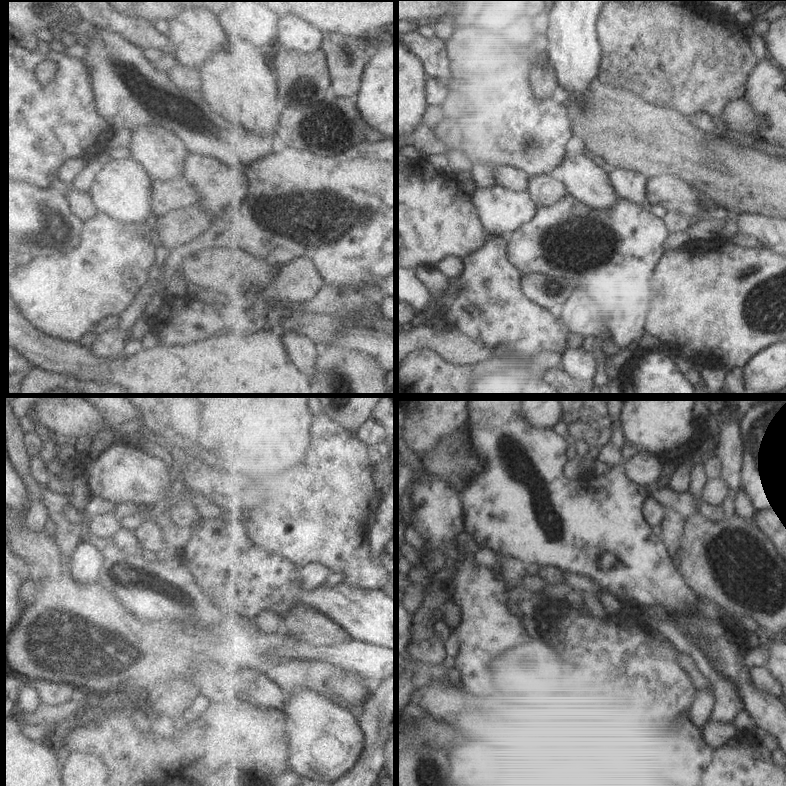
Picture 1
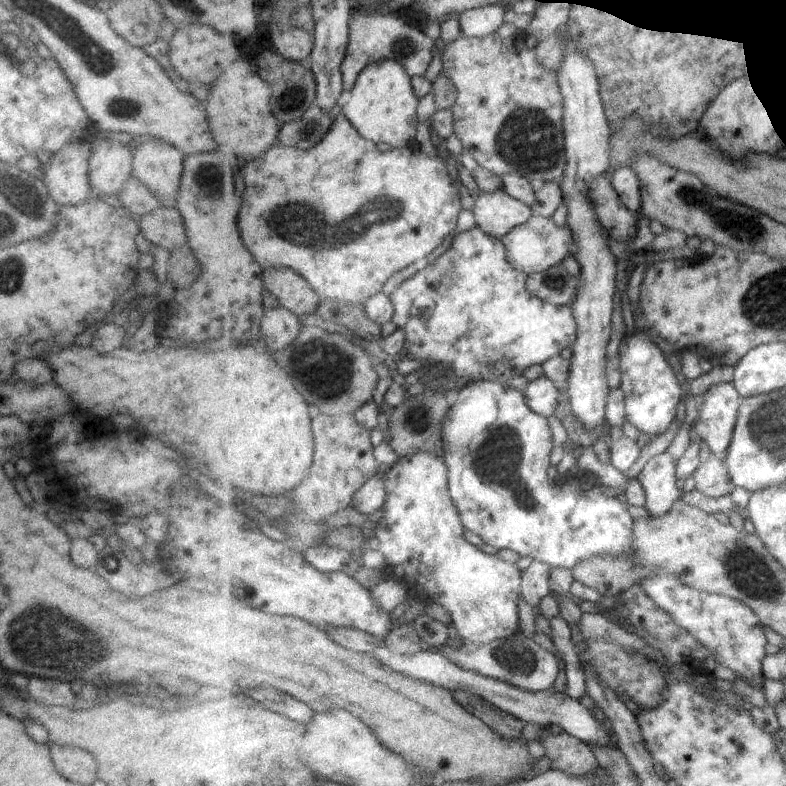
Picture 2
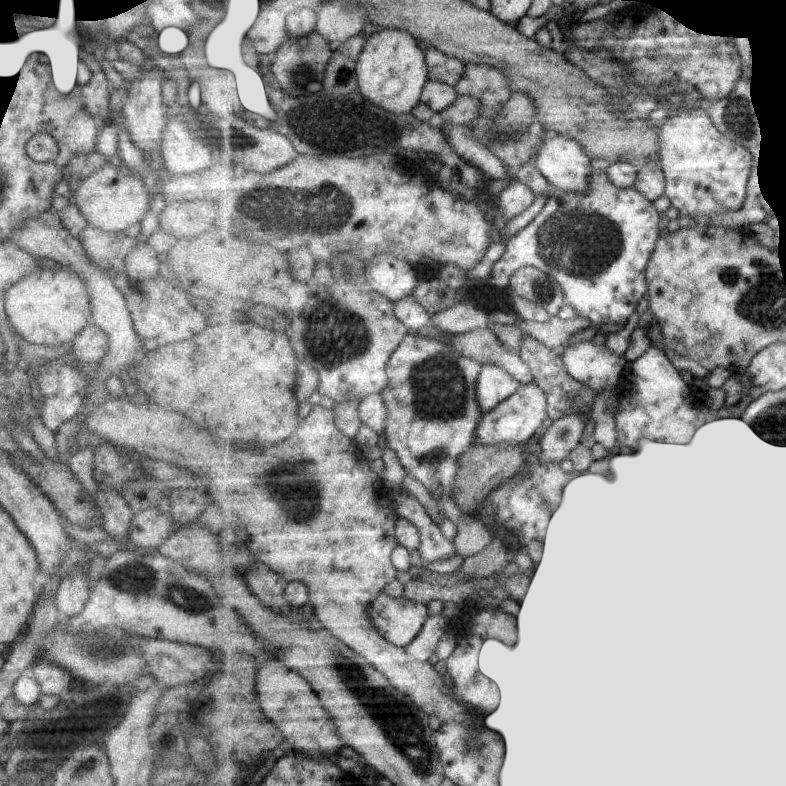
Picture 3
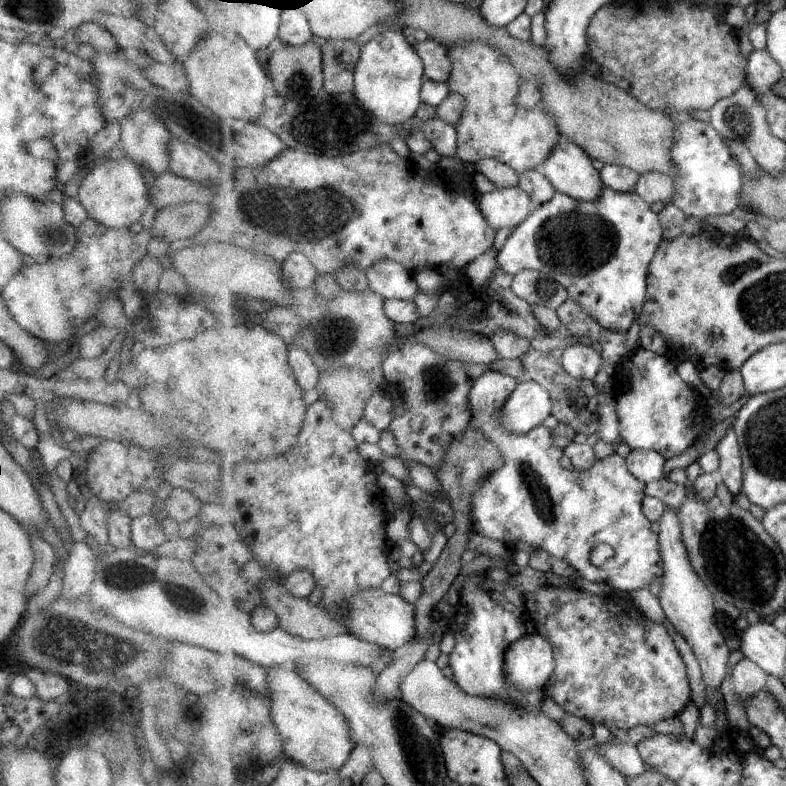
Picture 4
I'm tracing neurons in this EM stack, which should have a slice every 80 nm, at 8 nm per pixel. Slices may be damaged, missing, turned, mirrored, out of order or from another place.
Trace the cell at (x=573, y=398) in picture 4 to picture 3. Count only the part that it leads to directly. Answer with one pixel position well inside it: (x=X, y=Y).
(x=566, y=395)

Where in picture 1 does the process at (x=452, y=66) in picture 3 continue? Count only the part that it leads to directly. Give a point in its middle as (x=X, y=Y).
(x=434, y=53)

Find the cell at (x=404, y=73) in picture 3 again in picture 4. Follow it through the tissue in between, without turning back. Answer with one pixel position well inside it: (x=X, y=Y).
(x=389, y=78)

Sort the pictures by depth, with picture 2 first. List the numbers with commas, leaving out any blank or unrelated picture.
2, 1, 4, 3

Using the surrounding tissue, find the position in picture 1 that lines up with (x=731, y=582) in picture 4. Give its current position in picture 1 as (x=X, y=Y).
(x=737, y=590)

